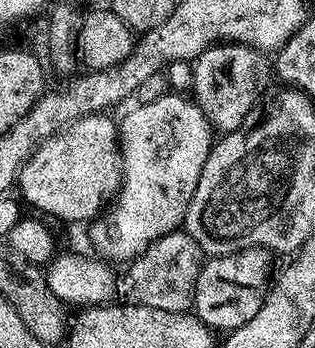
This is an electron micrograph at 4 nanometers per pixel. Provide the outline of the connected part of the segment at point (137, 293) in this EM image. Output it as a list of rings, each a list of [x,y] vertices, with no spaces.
[[[174,232],[155,240],[142,254],[128,263],[129,271],[123,278],[123,290],[138,306],[157,308],[172,314],[186,313],[192,307],[193,293],[197,290],[199,272],[203,265],[201,245],[189,234]]]

